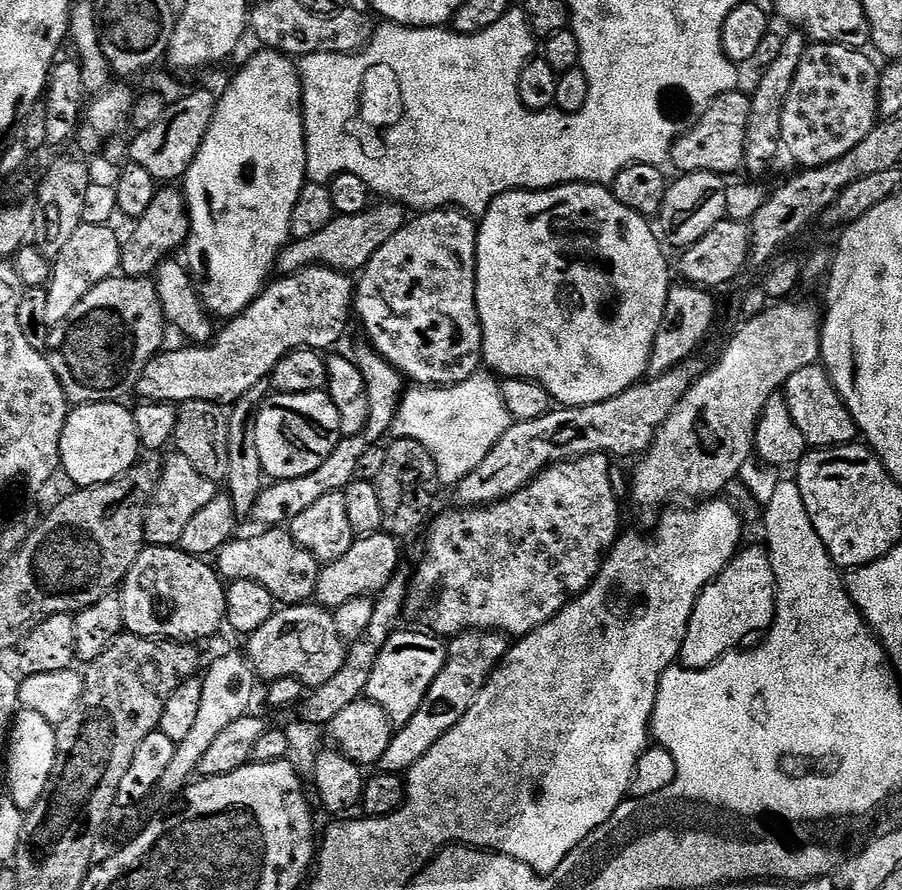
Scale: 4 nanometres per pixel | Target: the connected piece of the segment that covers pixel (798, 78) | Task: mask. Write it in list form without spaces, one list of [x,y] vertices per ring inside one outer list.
[[[815,42],[809,43],[807,50],[802,54],[802,62],[798,62],[798,74],[794,74],[794,82],[790,85],[790,94],[786,94],[786,106],[782,106],[782,148],[785,153],[789,152],[800,163],[801,169],[821,168],[838,158],[842,158],[842,154],[850,154],[850,150],[854,150],[854,146],[858,146],[858,142],[862,142],[862,138],[866,138],[866,134],[870,134],[870,130],[876,128],[880,116],[880,107],[878,106],[880,68],[867,56],[868,54],[867,51],[859,48],[847,48],[837,44],[817,44]]]

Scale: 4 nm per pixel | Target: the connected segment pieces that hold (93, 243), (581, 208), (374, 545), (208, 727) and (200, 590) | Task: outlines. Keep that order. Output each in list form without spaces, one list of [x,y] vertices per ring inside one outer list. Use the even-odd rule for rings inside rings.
[[[81,224],[78,230],[74,230],[70,242],[66,242],[66,250],[58,254],[52,266],[52,278],[46,285],[46,322],[50,326],[61,324],[70,310],[74,310],[74,306],[78,306],[78,302],[82,302],[82,298],[86,298],[86,294],[98,286],[98,282],[117,275],[122,240],[111,230],[108,226]]]
[[[560,184],[555,188],[503,192],[488,207],[488,212],[479,221],[476,233],[476,305],[482,326],[483,363],[497,377],[538,382],[552,395],[557,405],[565,408],[581,408],[606,402],[622,394],[627,388],[639,384],[648,372],[648,359],[652,353],[654,338],[666,310],[670,281],[668,260],[663,251],[665,249],[657,229],[645,217],[622,206],[622,202],[618,202],[618,198],[614,198],[607,187],[598,184]]]
[[[383,530],[372,536],[353,539],[350,550],[346,550],[342,558],[329,560],[321,567],[315,603],[322,608],[335,610],[346,606],[346,602],[354,598],[375,597],[386,586],[386,582],[394,578],[397,568],[401,567],[400,544],[401,541],[397,537],[390,536]]]
[[[232,652],[229,656],[220,656],[212,665],[203,673],[202,679],[202,706],[198,709],[198,719],[194,722],[190,735],[182,738],[182,742],[176,745],[174,750],[174,758],[170,762],[166,774],[162,774],[162,782],[160,788],[183,793],[188,787],[190,781],[197,775],[202,758],[206,758],[206,754],[210,750],[210,746],[214,746],[214,738],[218,738],[218,734],[222,734],[222,730],[226,730],[226,726],[230,726],[230,722],[238,722],[238,718],[249,715],[252,699],[256,696],[256,684],[258,685],[258,677],[252,670],[252,665],[248,663],[243,655],[240,656],[236,652]]]
[[[148,546],[138,554],[118,595],[122,602],[124,627],[133,636],[201,642],[212,636],[226,621],[226,584],[207,559],[186,554],[178,546]]]

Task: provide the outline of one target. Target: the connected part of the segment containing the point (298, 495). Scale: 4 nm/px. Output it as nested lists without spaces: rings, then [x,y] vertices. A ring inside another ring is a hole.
[[[361,342],[357,346],[354,359],[366,382],[366,398],[370,398],[370,418],[366,426],[357,436],[341,439],[339,446],[332,451],[330,458],[326,458],[326,462],[322,462],[322,466],[318,466],[318,470],[302,478],[277,480],[264,487],[258,494],[258,502],[252,511],[254,520],[257,520],[260,526],[291,525],[292,520],[298,518],[302,510],[314,506],[318,498],[341,491],[350,481],[356,479],[358,461],[362,459],[362,454],[366,454],[368,448],[379,445],[384,435],[389,435],[400,399],[406,391],[406,381],[398,369],[390,366],[390,362],[386,362],[386,358],[379,356],[367,343]]]

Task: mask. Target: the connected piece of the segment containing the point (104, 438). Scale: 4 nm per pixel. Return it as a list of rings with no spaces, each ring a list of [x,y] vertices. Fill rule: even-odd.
[[[120,402],[82,404],[69,411],[62,430],[60,468],[76,488],[105,484],[137,467],[142,455],[138,426],[134,426],[133,409],[124,406]]]

